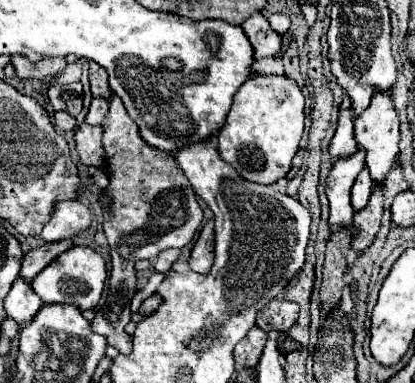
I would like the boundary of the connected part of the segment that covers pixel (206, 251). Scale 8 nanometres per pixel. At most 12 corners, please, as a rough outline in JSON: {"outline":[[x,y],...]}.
{"outline":[[208,221],[188,259],[206,275],[214,261],[214,223]]}

